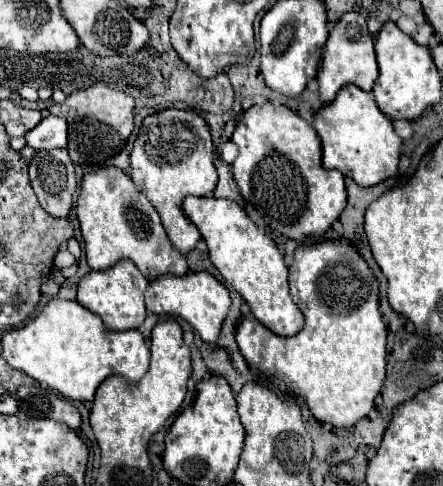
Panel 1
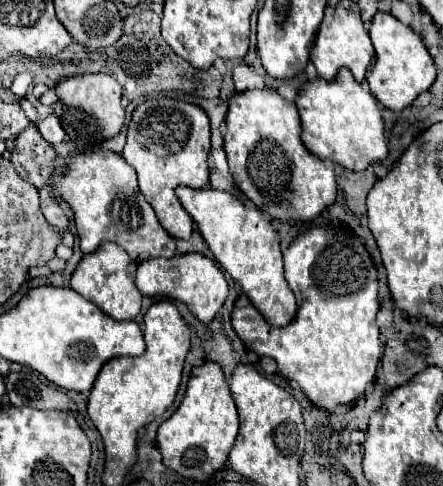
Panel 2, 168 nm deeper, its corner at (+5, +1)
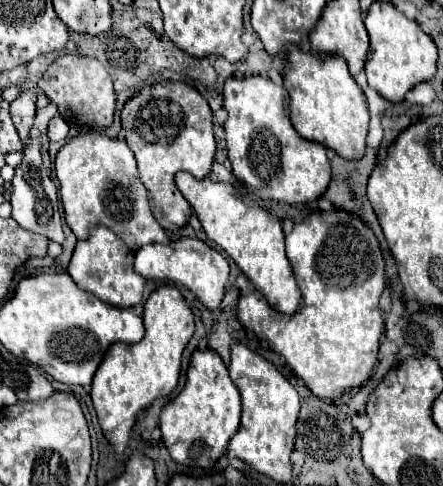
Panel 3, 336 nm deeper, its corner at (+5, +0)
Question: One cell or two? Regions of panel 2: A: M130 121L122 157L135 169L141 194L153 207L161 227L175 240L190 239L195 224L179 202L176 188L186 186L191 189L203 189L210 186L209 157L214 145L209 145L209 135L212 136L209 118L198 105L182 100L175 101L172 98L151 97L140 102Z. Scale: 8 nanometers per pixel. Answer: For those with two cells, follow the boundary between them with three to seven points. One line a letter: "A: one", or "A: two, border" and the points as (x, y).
A: one

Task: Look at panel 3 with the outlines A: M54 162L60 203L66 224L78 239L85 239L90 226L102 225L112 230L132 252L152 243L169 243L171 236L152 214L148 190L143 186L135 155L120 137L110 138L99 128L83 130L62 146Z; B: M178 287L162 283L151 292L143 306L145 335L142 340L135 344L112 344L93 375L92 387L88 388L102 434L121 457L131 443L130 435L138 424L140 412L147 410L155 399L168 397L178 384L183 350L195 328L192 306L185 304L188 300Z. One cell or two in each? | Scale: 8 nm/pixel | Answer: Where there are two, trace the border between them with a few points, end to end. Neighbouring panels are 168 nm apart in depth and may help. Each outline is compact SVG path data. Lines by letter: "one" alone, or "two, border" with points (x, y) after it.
A: one
B: one

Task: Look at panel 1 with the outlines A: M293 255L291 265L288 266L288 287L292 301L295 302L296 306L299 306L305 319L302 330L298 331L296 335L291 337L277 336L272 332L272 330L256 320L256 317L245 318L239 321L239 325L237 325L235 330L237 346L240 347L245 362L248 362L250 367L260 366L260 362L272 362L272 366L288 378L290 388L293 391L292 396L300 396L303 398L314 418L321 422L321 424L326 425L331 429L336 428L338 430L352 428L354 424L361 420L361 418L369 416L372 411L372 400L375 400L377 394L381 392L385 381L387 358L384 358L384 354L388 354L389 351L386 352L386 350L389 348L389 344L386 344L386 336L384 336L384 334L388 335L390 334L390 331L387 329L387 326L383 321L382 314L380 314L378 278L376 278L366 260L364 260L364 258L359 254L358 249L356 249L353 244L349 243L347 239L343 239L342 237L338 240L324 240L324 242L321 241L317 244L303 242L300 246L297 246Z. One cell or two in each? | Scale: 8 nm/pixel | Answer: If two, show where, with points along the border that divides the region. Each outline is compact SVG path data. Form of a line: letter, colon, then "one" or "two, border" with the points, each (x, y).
A: one

